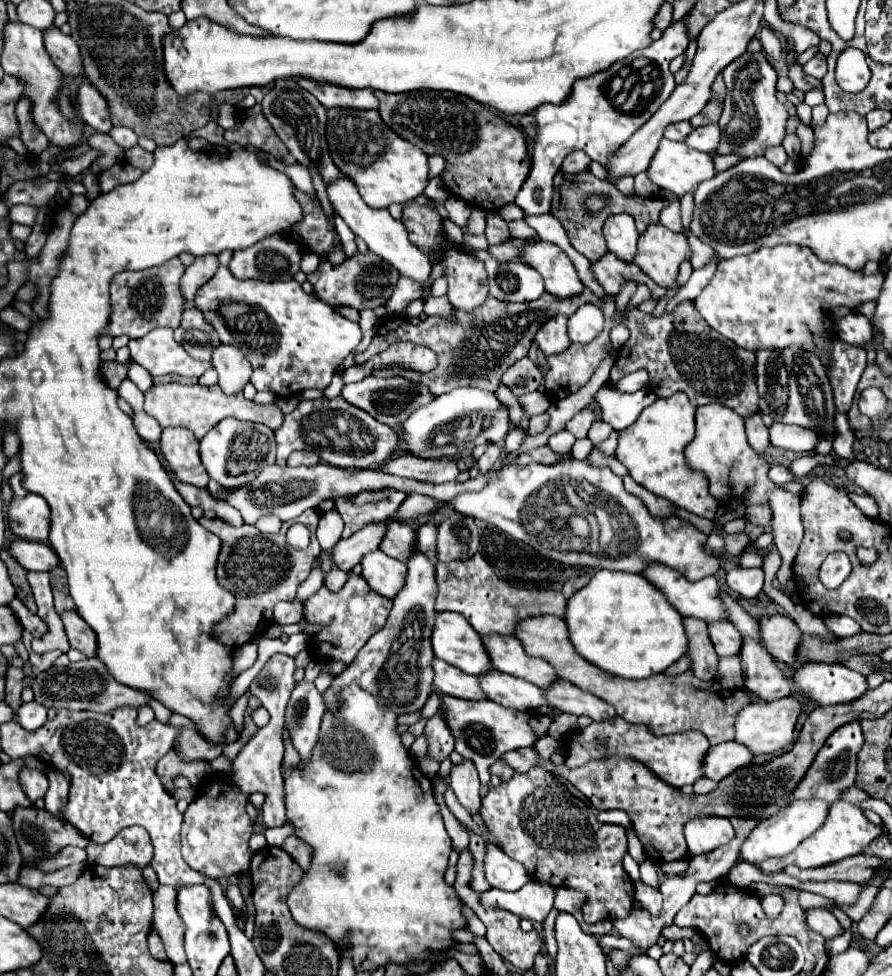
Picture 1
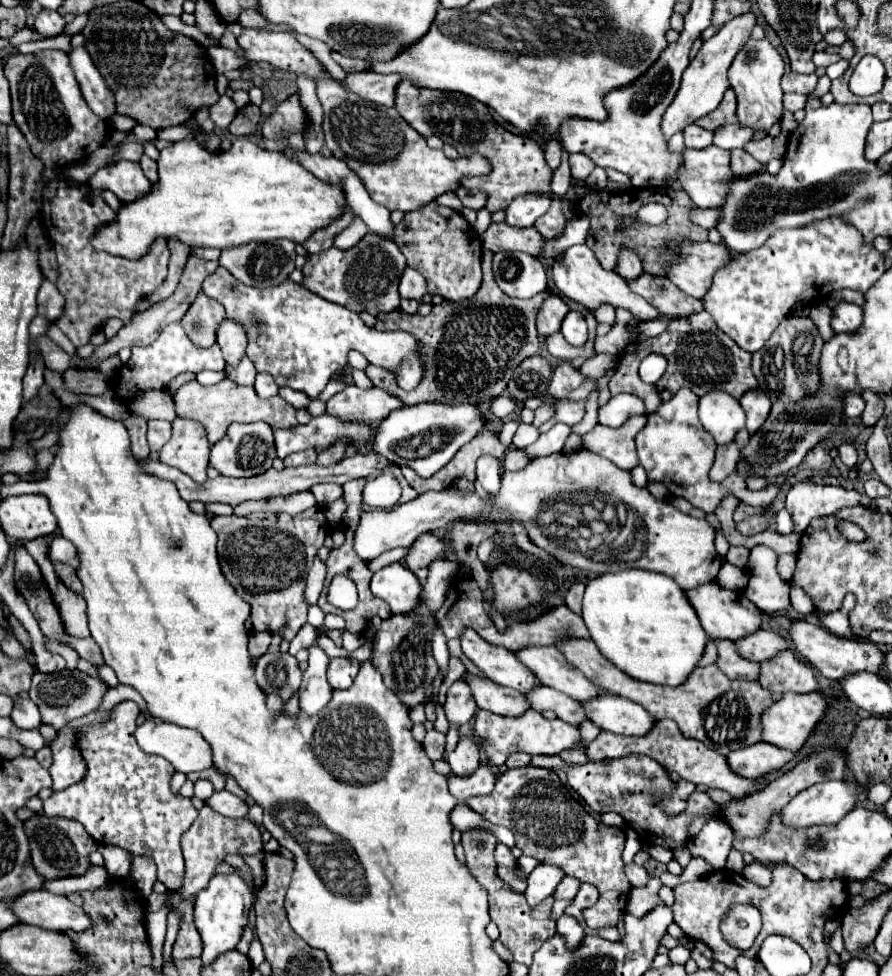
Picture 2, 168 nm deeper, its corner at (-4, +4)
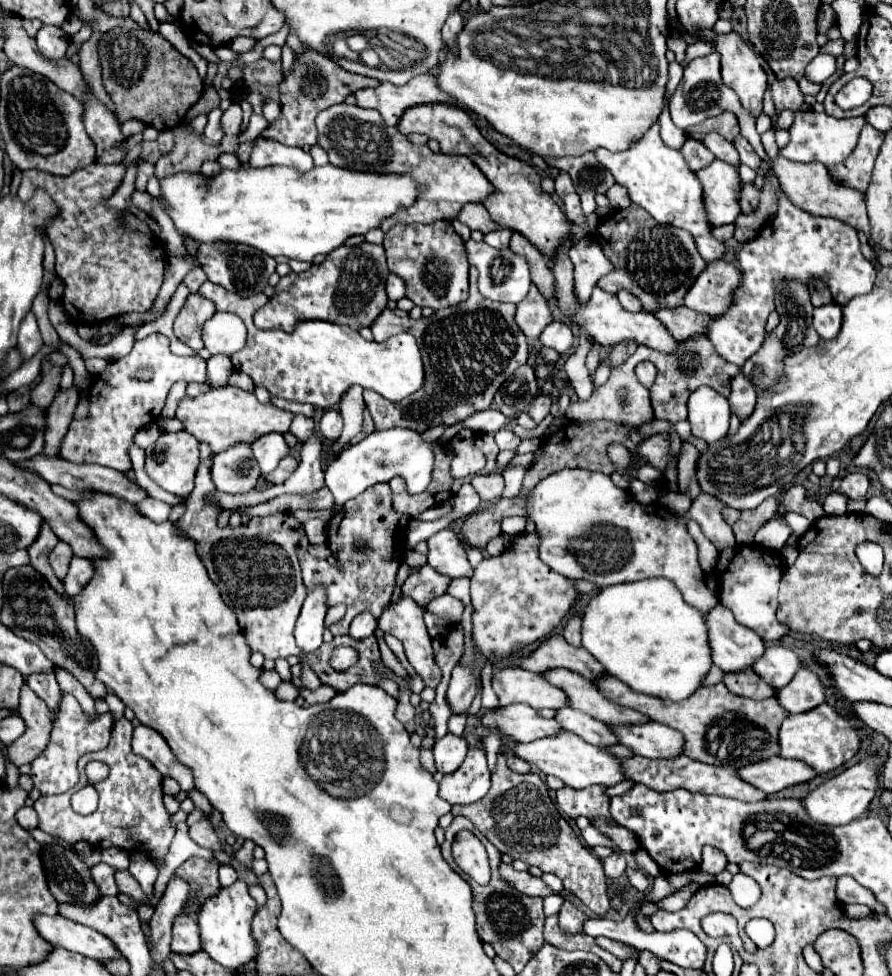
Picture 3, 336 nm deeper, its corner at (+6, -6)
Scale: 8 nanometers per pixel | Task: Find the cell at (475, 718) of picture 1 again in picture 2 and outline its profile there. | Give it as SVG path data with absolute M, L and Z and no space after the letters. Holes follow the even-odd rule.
M478 710L474 720L476 720L476 724L474 724L476 734L484 742L484 752L486 752L486 758L488 758L490 766L502 766L504 760L512 752L526 752L526 754L532 754L532 756L536 756L536 754L558 756L562 750L574 750L578 746L582 746L586 750L586 744L582 742L578 726L572 726L572 724L568 724L564 720L558 720L558 718L548 720L536 710L528 710L520 718L508 718L508 716L492 714L488 710Z

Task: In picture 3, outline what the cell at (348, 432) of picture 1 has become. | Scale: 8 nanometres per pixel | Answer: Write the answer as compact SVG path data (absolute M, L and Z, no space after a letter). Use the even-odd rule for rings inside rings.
M266 434L266 436L258 438L252 444L252 450L260 464L262 474L270 474L272 470L276 470L278 462L290 454L290 448L282 434Z

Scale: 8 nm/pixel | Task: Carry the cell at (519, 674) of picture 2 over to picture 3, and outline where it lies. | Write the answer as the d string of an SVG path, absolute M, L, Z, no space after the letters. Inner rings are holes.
M494 666L492 688L500 700L500 706L524 702L540 712L542 708L558 710L568 704L562 690L544 682L540 674L534 674L522 668Z

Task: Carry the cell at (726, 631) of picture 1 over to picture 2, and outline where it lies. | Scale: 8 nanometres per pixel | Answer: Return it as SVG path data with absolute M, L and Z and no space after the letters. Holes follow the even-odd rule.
M758 630L742 640L736 640L736 646L744 658L754 662L772 660L780 652L788 650L788 642L778 632L770 632L770 630Z

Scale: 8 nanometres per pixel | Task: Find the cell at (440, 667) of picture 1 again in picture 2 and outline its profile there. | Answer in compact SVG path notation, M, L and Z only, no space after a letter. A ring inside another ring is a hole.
M466 674L466 678L478 708L500 716L522 716L526 710L530 710L526 694L516 692L514 688L504 688L492 680L482 680L474 674Z

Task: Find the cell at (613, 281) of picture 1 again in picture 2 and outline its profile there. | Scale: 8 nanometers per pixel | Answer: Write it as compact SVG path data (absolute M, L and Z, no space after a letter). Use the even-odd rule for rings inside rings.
M642 274L640 278L636 278L636 280L628 282L628 284L630 284L632 292L646 298L654 308L658 308L662 314L666 314L672 320L688 318L688 316L704 310L704 304L700 304L700 300L680 292L666 278Z

